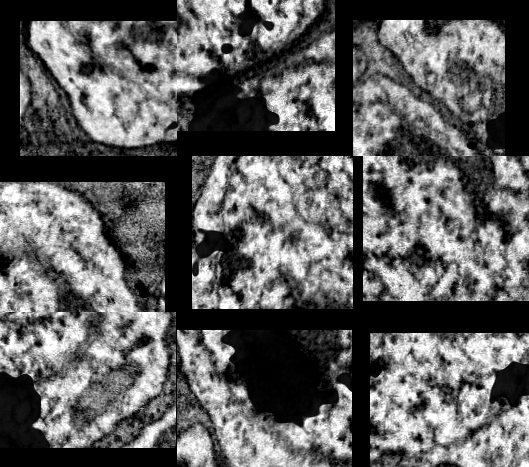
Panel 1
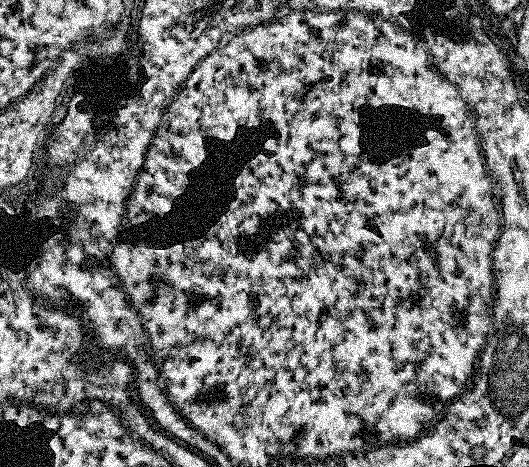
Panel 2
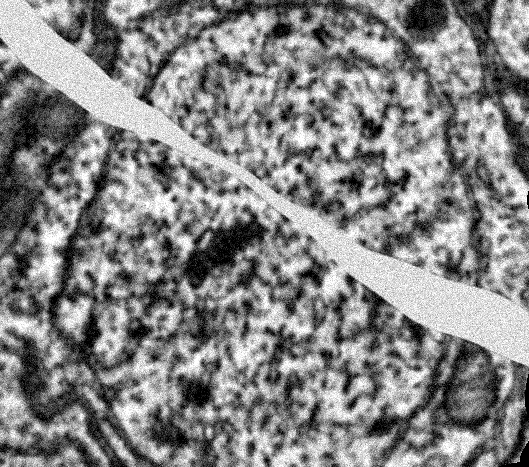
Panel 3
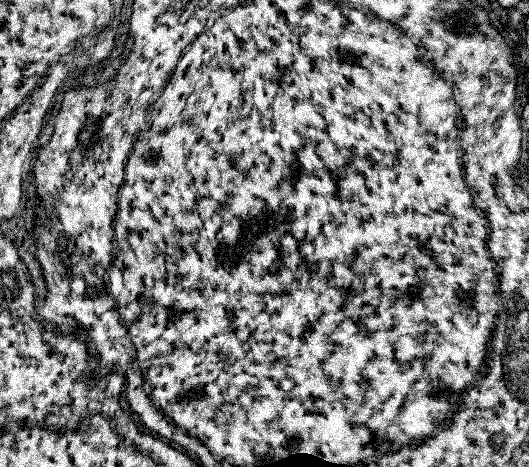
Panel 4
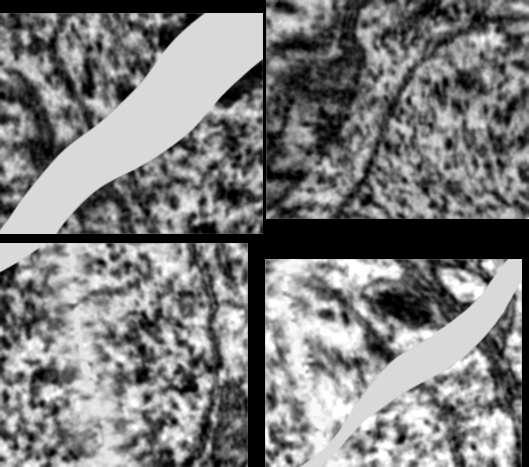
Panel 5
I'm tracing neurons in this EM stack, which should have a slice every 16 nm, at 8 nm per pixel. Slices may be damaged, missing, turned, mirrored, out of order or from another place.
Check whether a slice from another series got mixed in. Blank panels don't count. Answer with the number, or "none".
1

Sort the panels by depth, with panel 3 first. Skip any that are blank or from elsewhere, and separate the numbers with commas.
3, 5, 2, 4

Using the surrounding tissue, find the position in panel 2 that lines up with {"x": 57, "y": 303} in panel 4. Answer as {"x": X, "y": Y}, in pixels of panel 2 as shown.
{"x": 49, "y": 271}

